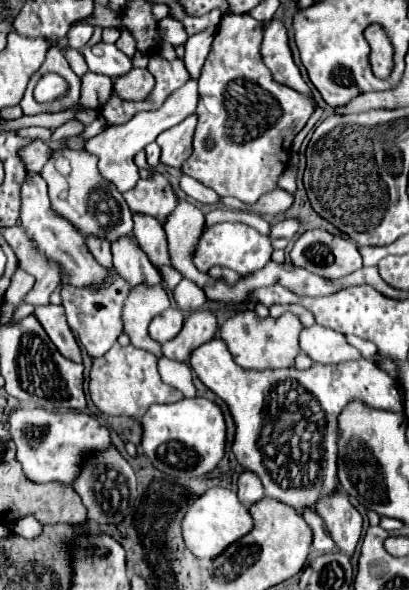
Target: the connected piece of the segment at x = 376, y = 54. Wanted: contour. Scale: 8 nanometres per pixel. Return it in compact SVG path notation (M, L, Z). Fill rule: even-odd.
M371 25L365 31L365 37L371 45L371 67L377 77L387 77L393 69L393 46L389 43L385 31L379 25Z

